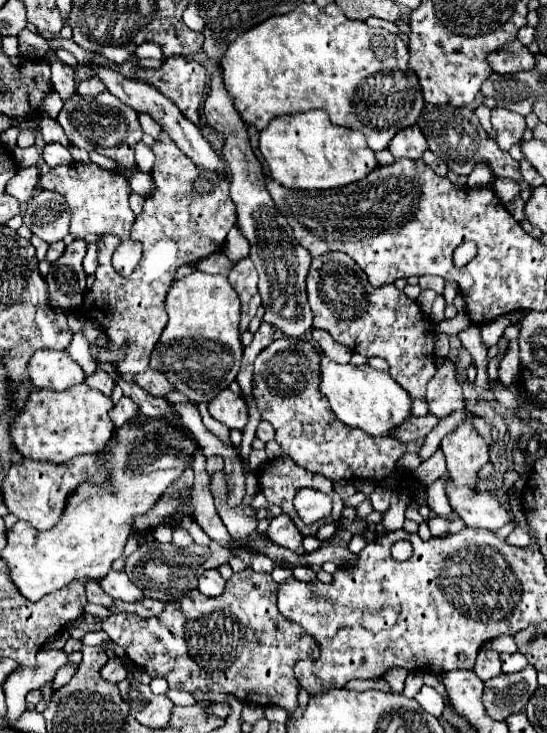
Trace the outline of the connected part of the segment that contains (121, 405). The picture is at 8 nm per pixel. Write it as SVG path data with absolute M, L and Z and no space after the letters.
M122 396L122 400L120 400L118 404L114 404L112 412L108 412L108 416L110 416L114 428L122 428L124 422L130 420L132 416L136 416L136 414L138 414L136 404L134 404L130 398L126 398L126 396Z

